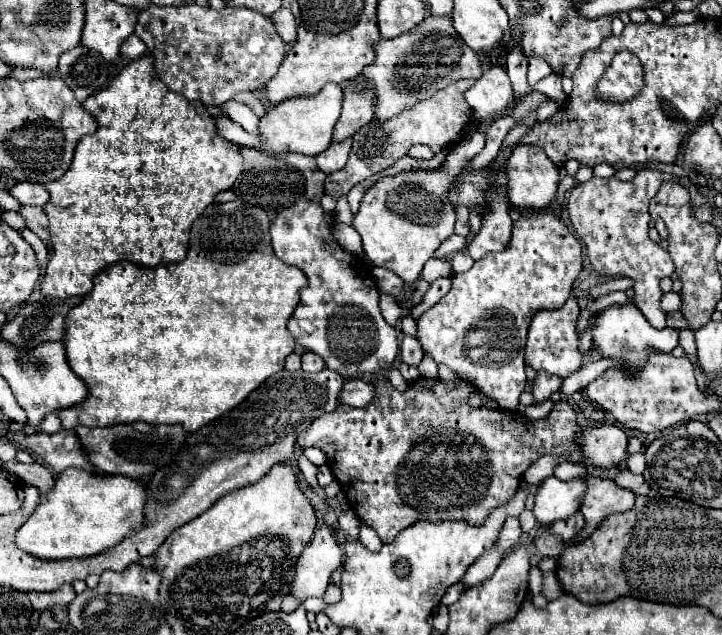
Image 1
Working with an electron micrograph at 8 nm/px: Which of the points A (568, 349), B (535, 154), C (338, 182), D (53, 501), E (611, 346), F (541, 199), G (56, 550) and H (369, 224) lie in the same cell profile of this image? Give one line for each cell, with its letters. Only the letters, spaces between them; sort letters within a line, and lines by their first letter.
A
B F
C
D G
E
H

